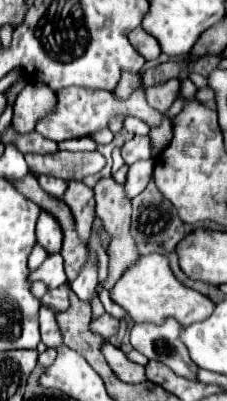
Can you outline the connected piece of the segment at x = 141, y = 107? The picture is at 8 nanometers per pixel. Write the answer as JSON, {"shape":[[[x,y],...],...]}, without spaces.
{"shape":[[[139,87],[127,101],[117,101],[113,99],[113,95],[109,91],[99,91],[95,89],[93,93],[89,93],[87,89],[61,89],[61,93],[55,93],[57,95],[57,105],[55,105],[55,113],[49,115],[49,117],[43,117],[41,121],[37,121],[35,125],[35,131],[41,133],[45,139],[51,139],[51,141],[63,141],[63,139],[79,139],[79,137],[85,137],[85,135],[91,135],[99,129],[105,129],[111,115],[119,115],[119,113],[125,113],[125,115],[133,115],[133,117],[139,117],[143,121],[147,121],[151,127],[157,127],[161,123],[161,113],[155,111],[153,107],[147,105],[145,101],[145,93],[143,93],[143,87]]]}

